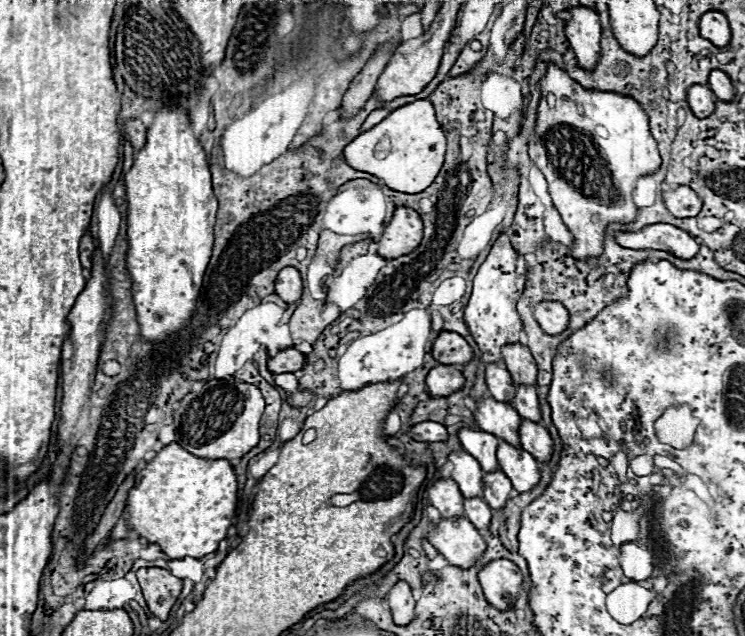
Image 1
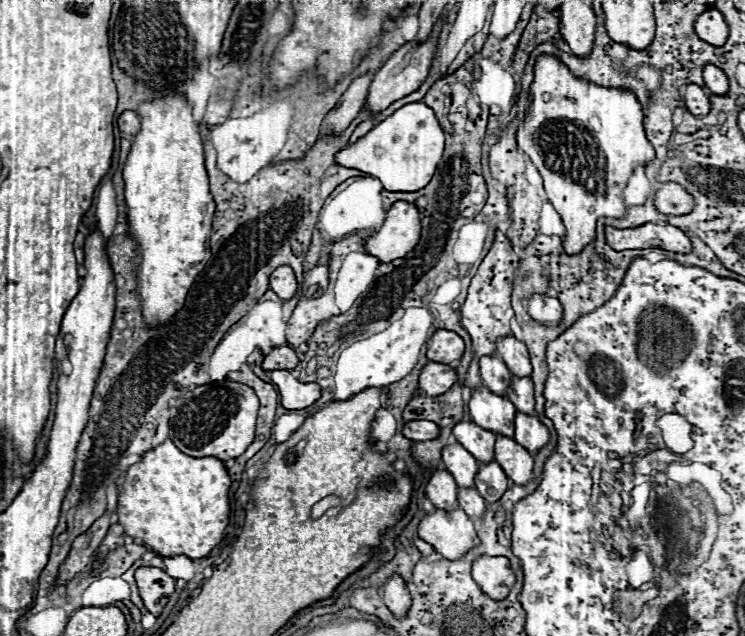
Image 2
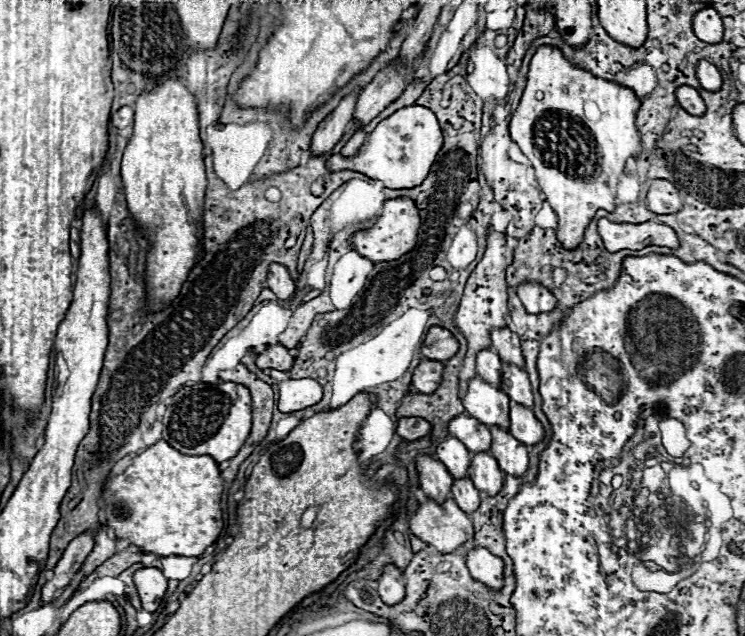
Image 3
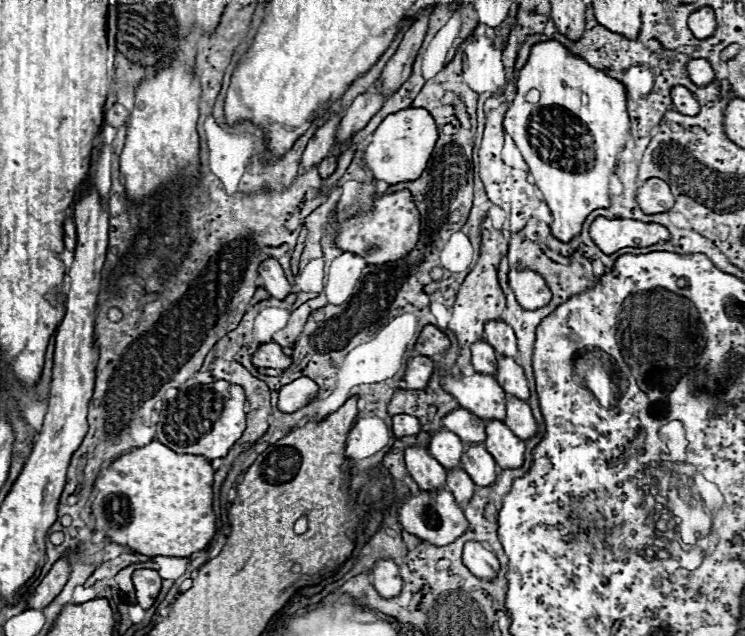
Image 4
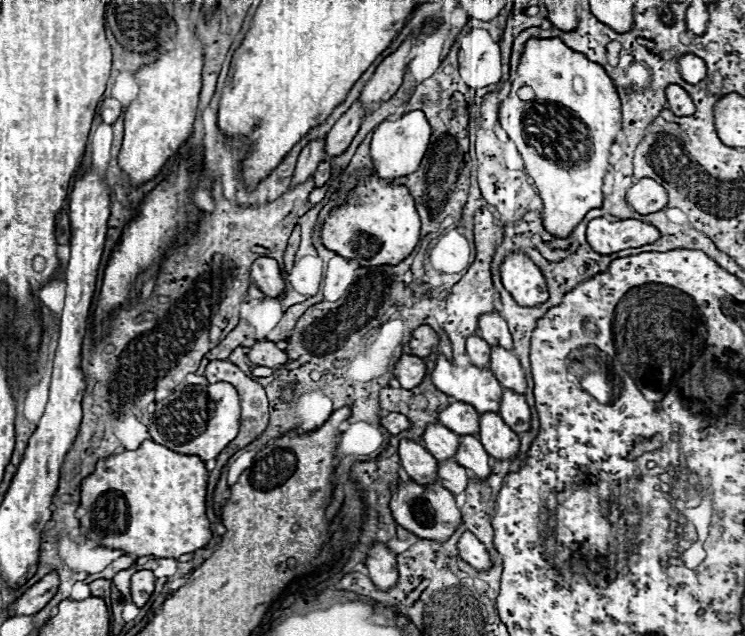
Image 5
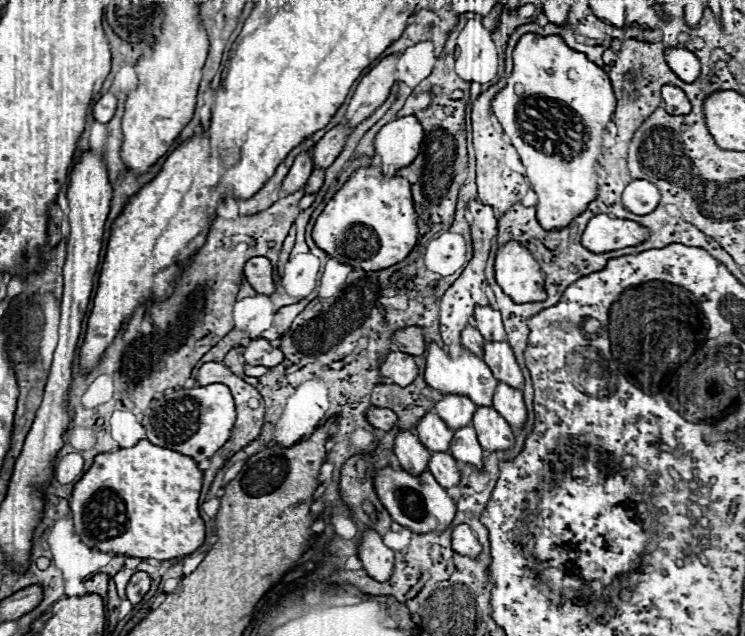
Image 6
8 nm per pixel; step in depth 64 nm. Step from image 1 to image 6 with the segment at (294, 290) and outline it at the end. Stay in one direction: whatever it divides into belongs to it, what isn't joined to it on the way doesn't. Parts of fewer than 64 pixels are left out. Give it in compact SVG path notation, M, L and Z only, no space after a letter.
M256 256L250 258L244 264L244 276L246 282L258 292L258 294L272 294L276 290L276 280L274 280L274 268L268 258Z

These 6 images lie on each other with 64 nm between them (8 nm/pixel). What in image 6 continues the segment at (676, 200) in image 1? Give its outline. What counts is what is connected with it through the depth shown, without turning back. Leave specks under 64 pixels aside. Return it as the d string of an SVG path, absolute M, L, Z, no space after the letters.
M632 180L622 192L622 206L632 214L650 214L660 202L660 190L646 180Z

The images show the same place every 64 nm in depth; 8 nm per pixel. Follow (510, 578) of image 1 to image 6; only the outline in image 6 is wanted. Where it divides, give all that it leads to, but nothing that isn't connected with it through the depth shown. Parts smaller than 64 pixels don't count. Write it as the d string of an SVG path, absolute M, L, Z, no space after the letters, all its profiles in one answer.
M460 524L452 530L452 550L456 554L462 554L462 556L470 556L470 558L478 558L480 554L480 544L474 536L474 532L466 526L466 524Z

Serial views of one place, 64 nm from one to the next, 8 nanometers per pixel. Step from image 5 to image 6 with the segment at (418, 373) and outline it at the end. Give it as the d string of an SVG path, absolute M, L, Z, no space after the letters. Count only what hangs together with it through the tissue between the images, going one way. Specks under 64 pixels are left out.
M388 350L380 358L380 374L398 386L408 386L418 376L418 368L414 364L414 356L400 350Z

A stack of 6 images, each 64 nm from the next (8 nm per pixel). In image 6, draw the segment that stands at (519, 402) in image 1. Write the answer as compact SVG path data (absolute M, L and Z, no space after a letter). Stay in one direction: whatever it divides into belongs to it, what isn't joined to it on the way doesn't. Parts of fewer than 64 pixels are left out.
M486 340L482 358L500 382L510 382L510 386L518 386L518 388L522 386L524 378L522 378L520 366L516 364L514 352L506 342Z

